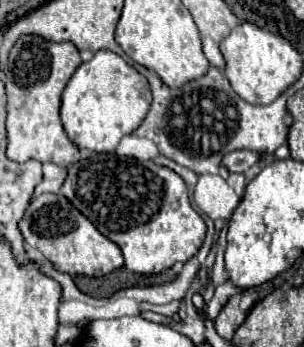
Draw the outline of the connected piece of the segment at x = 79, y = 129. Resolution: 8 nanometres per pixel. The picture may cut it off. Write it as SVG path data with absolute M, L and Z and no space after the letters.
M98 51L88 63L82 63L62 93L62 125L68 137L94 153L110 153L124 135L140 127L152 103L152 91L144 75L112 51Z

